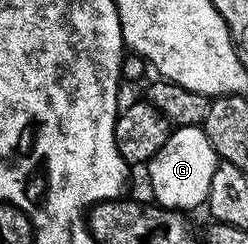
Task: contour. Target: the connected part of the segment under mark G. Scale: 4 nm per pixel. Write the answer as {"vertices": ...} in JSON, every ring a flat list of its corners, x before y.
{"vertices":[[203,129,173,130,166,145,158,149,158,153,146,167,152,191,156,194,155,202,159,206,185,213,191,212,191,207,203,208,208,202,210,177,214,177,217,162,216,151]]}

